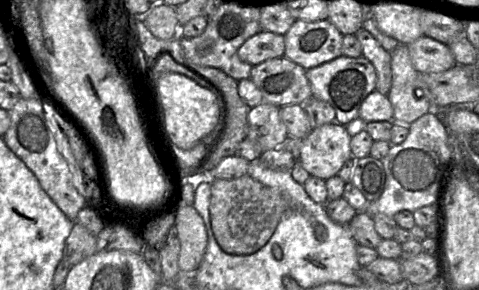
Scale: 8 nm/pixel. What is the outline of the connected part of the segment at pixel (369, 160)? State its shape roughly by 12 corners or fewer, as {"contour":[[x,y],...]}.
{"contour":[[356,160],[351,183],[368,202],[385,186],[381,160]]}

